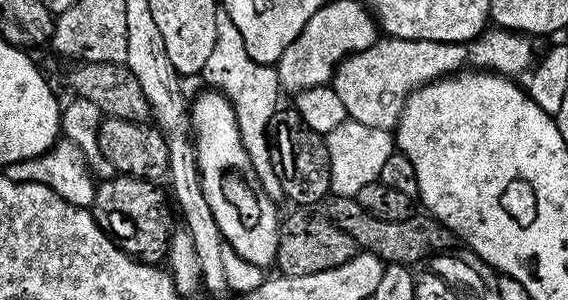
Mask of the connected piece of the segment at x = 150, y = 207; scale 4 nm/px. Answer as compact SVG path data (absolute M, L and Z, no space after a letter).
M123 175L101 182L96 188L95 203L92 208L96 221L117 240L154 238L156 246L165 248L170 238L170 231L167 231L170 199L169 196L167 199L159 187L160 185L153 180Z

